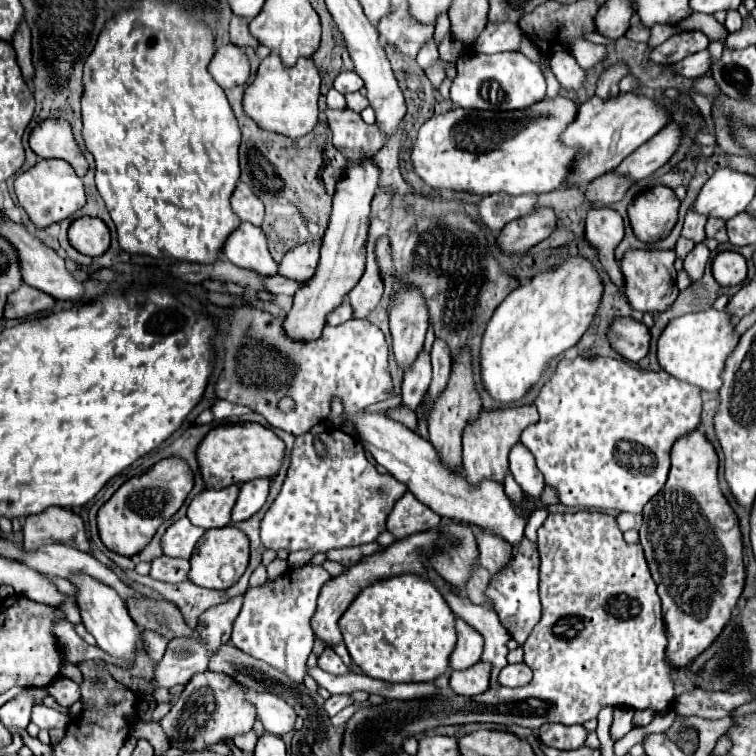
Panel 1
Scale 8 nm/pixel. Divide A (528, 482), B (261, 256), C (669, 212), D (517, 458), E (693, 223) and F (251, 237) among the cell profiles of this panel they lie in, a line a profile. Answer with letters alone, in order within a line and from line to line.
A D
B F
C
E

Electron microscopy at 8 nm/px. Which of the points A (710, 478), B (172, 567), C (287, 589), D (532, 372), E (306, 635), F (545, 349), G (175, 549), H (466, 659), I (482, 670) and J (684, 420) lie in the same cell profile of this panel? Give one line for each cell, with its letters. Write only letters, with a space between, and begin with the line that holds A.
A
B
C E
D F
G
H
I
J

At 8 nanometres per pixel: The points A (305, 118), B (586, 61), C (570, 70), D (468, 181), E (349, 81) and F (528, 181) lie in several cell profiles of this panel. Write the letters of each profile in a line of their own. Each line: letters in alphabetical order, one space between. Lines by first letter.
A
B
C
D F
E

